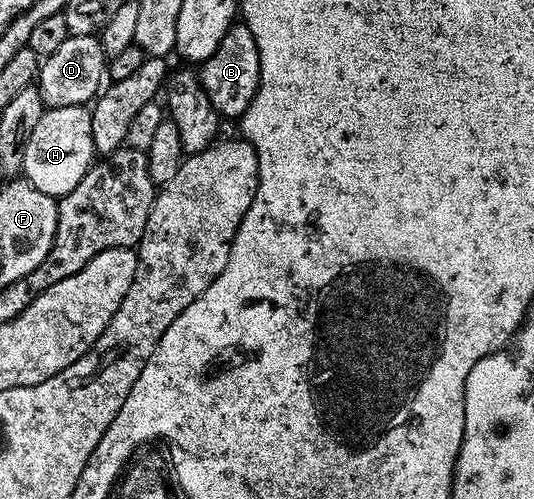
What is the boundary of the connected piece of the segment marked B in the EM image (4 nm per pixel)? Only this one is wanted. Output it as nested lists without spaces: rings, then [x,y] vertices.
[[[237,21],[227,29],[223,41],[219,41],[219,49],[211,53],[199,67],[201,88],[207,93],[211,105],[218,116],[236,120],[251,105],[259,85],[259,49],[255,37],[251,37],[251,29]]]

